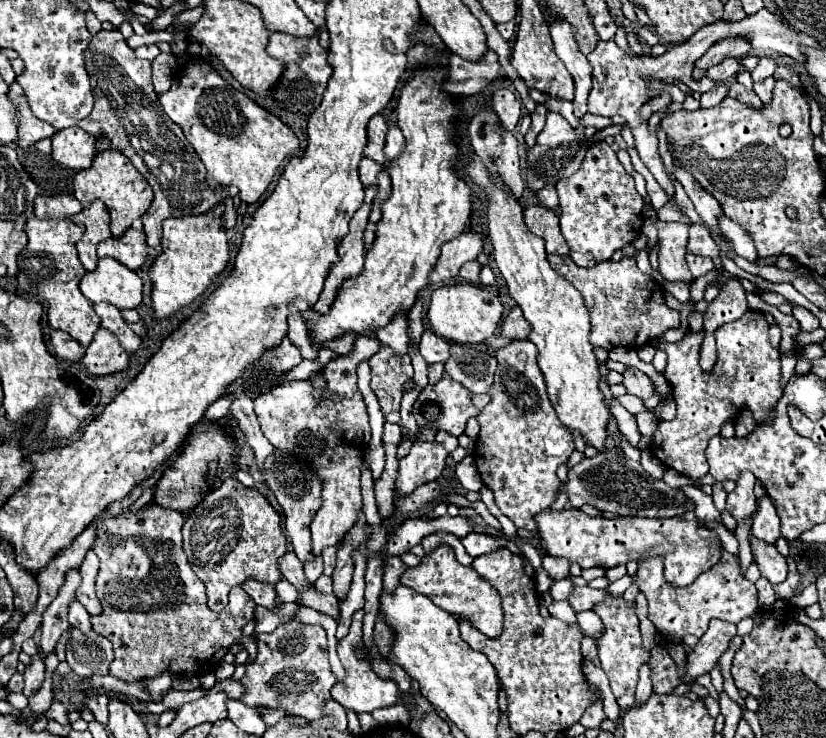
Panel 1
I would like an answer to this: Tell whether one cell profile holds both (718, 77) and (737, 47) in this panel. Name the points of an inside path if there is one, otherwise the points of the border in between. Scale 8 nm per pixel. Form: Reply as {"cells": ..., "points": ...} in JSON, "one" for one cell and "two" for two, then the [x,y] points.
{"cells":"two","points":[[707,71],[713,65],[722,63],[723,59],[737,58],[740,60]]}

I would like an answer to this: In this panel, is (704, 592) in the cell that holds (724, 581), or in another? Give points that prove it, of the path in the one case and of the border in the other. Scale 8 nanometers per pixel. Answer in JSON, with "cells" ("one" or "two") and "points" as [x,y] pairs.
{"cells":"one","points":[[712,582]]}

